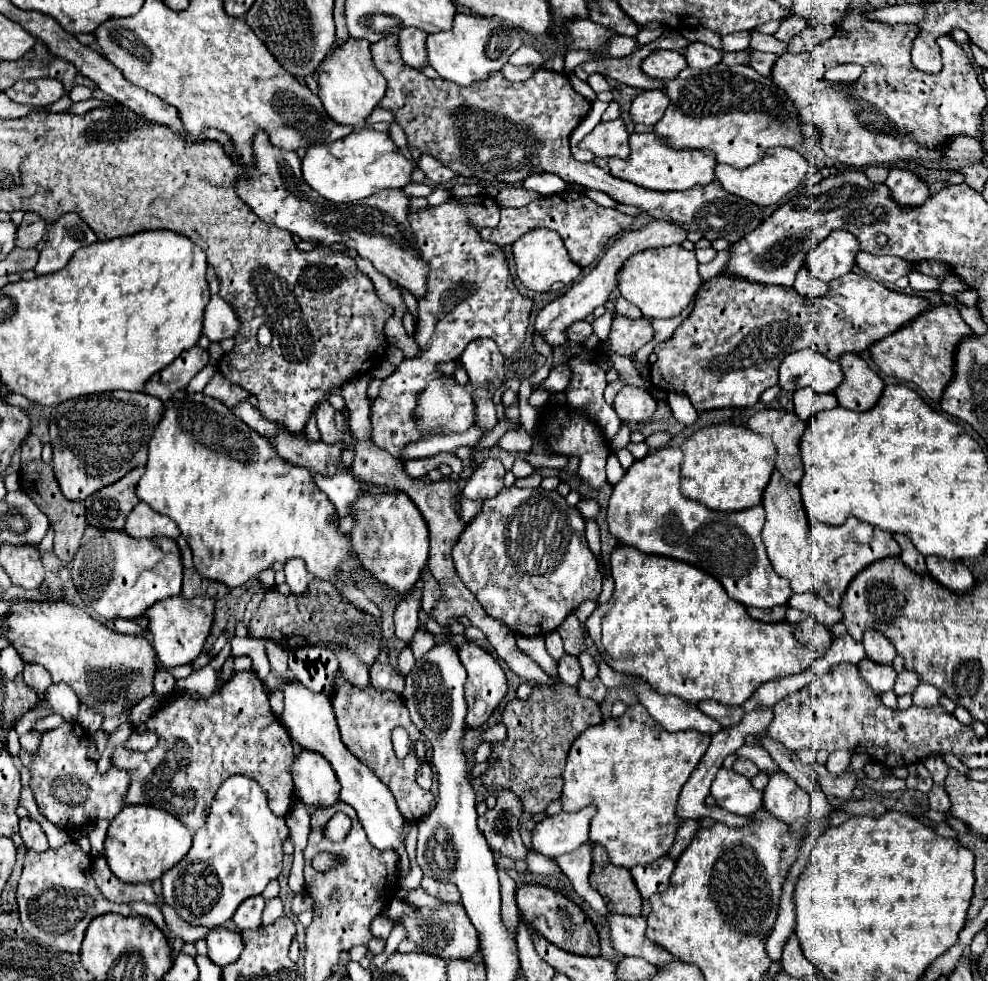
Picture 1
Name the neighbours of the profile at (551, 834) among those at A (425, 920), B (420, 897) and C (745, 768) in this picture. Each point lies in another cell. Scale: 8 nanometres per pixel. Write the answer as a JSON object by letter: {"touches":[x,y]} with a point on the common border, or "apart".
{"A":"apart","B":"apart","C":"apart"}

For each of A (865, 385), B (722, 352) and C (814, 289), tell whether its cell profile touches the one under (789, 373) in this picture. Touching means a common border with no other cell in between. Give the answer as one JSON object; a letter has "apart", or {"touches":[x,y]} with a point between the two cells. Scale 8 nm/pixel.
{"A":{"touches":[842,379]},"B":{"touches":[784,358]},"C":"apart"}

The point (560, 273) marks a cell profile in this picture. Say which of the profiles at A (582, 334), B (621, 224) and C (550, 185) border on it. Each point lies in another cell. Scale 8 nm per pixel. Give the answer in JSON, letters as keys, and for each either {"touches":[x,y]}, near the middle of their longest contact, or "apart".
{"A":"apart","B":{"touches":[560,238]},"C":"apart"}

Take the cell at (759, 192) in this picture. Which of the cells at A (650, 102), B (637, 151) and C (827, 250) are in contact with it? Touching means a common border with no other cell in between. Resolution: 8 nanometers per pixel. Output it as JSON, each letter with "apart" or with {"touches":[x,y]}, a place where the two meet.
{"A":"apart","B":{"touches":[714,172]},"C":"apart"}

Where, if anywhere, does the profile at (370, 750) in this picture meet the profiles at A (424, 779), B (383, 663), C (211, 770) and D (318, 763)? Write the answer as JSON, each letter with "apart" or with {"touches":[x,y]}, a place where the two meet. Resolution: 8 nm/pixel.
{"A":{"touches":[416,781]},"B":{"touches":[384,689]},"C":"apart","D":"apart"}

